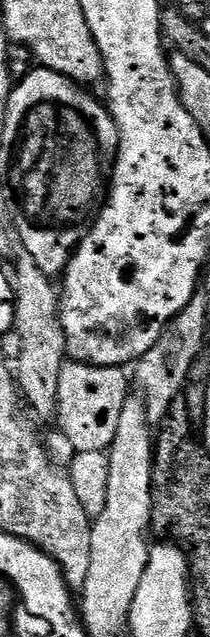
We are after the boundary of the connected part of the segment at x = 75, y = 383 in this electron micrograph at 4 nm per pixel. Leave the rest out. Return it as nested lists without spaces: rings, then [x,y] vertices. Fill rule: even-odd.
[[[70,360],[61,366],[59,399],[55,423],[69,440],[74,454],[95,451],[106,452],[119,431],[119,418],[123,416],[123,403],[131,396],[131,377],[116,365],[85,365]]]

